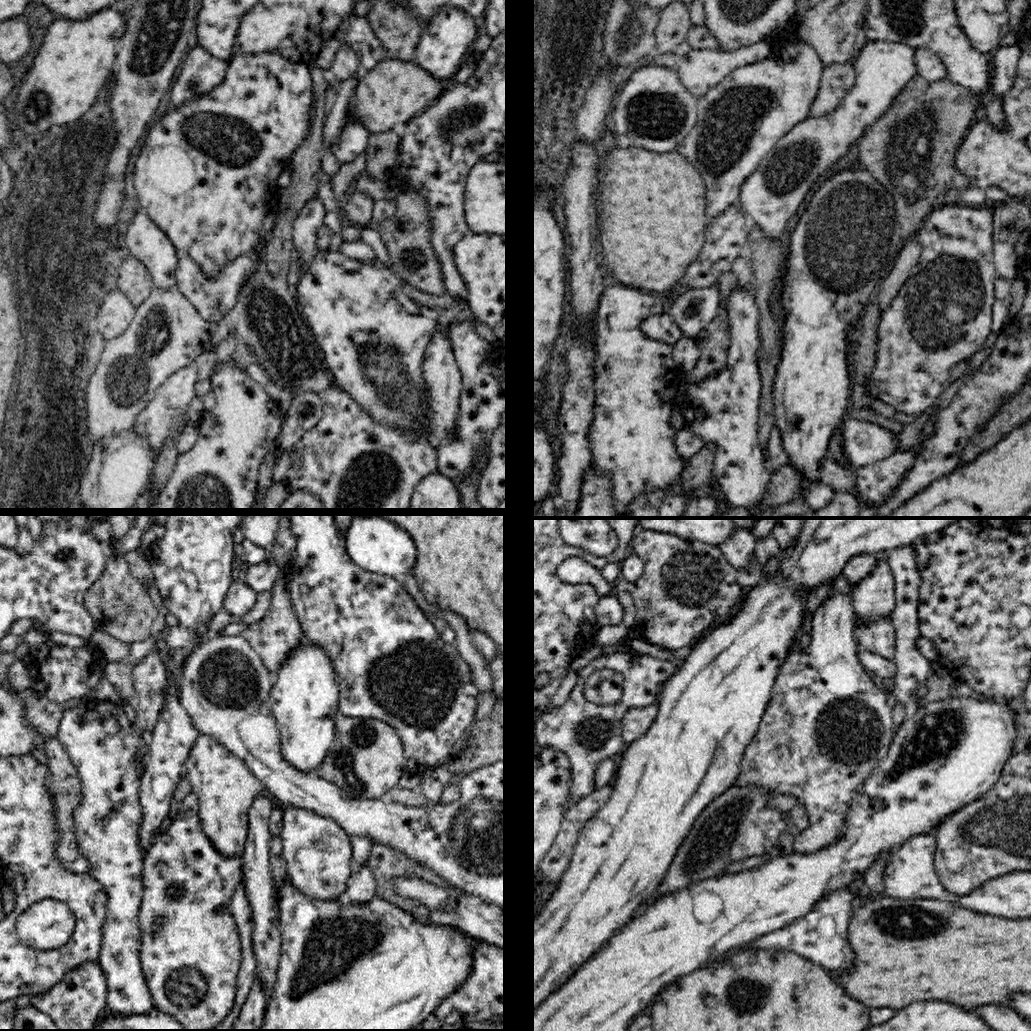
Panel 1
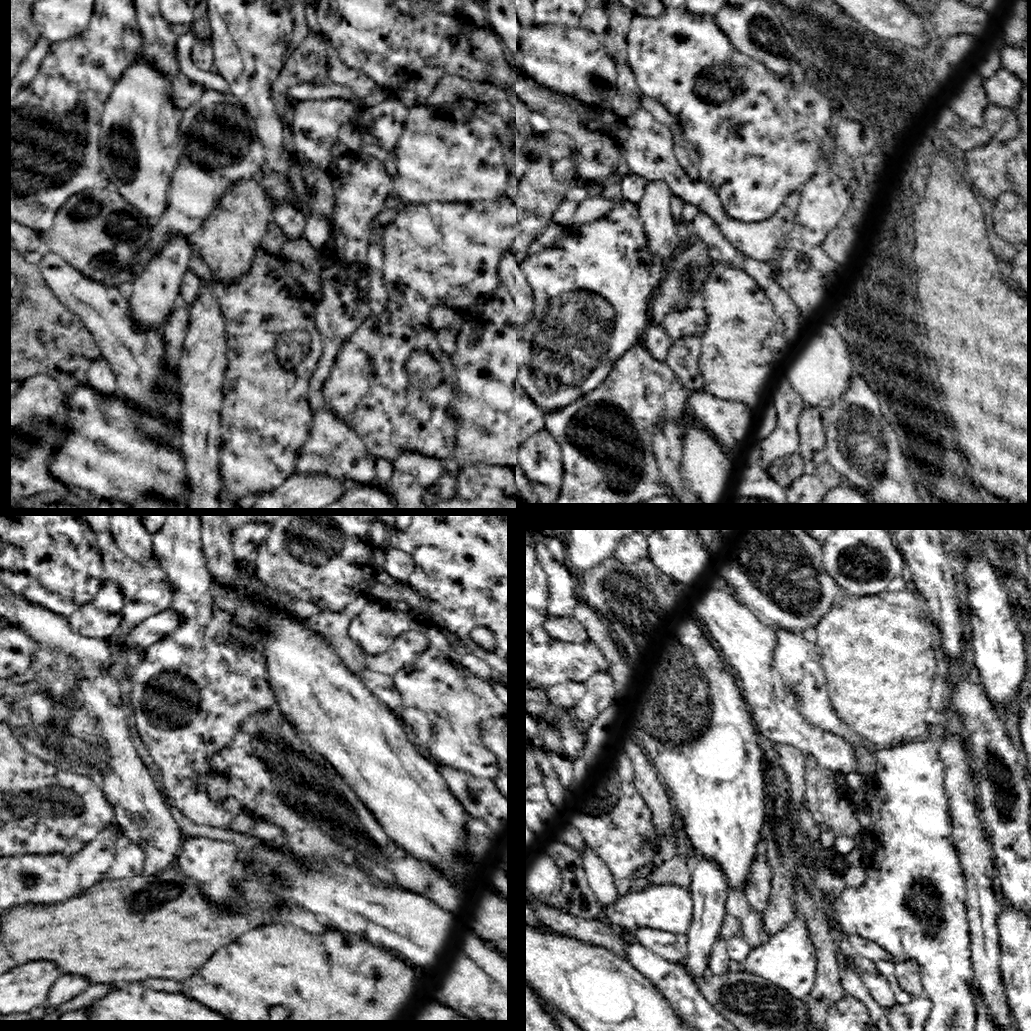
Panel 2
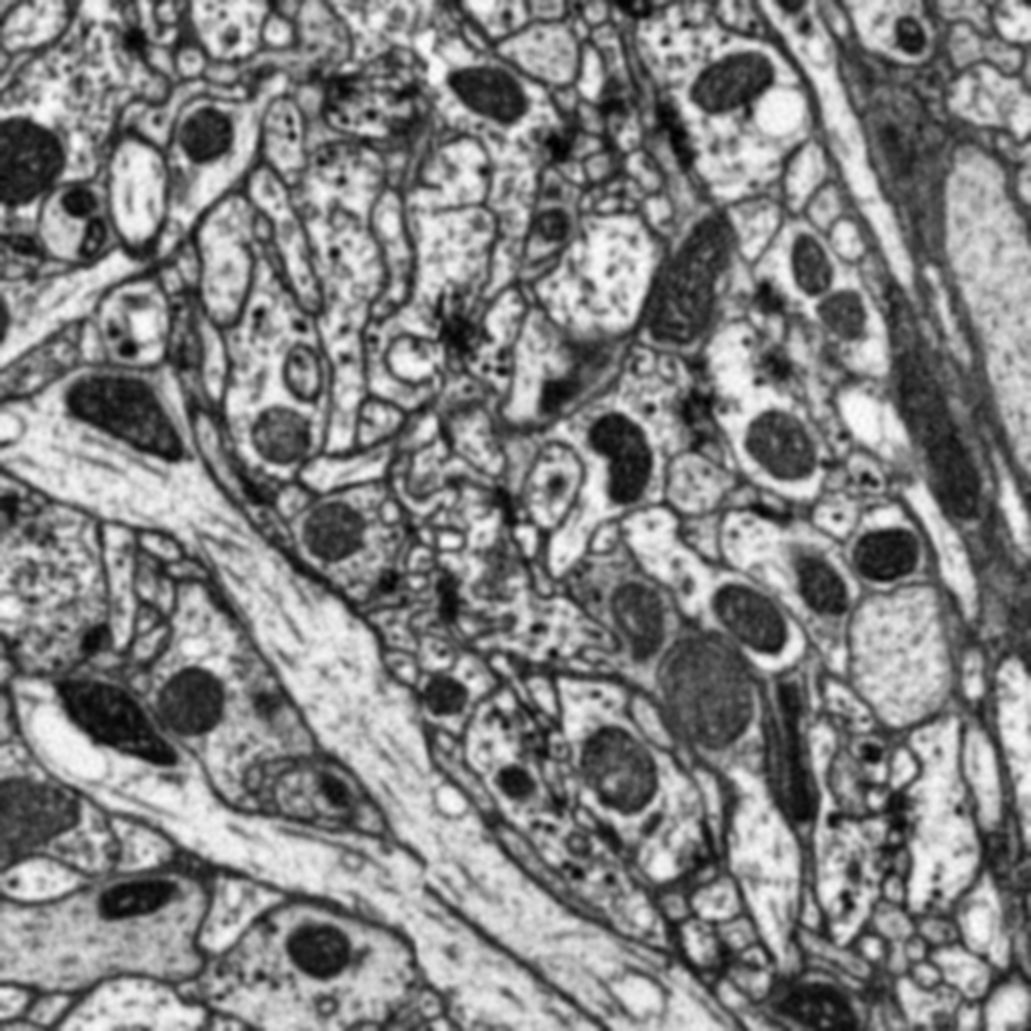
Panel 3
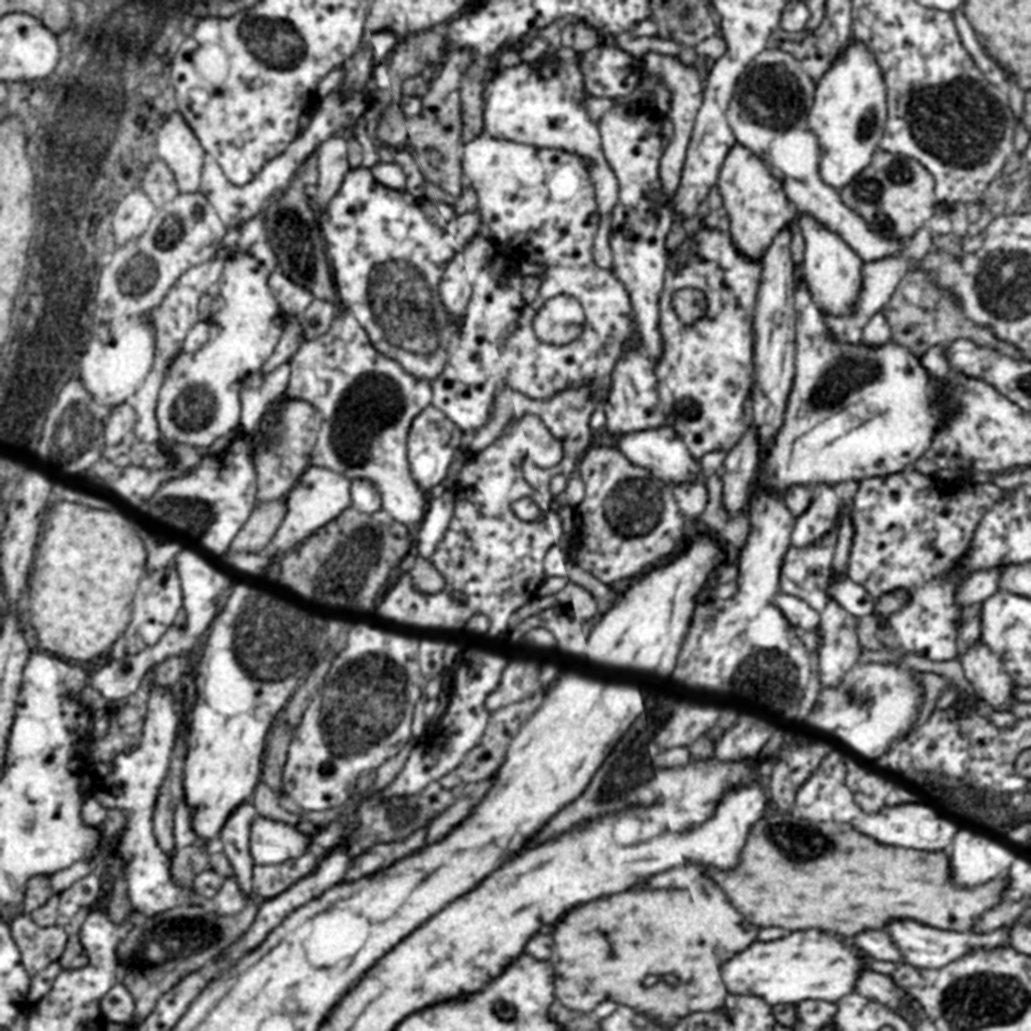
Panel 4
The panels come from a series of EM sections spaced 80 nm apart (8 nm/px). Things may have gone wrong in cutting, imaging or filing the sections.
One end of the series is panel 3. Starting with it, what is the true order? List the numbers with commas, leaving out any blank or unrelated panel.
3, 1, 4, 2

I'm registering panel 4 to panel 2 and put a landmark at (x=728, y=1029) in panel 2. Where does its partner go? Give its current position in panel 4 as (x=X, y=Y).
(x=214, y=963)

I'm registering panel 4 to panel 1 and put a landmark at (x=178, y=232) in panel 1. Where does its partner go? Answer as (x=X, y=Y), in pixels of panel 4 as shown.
(x=208, y=128)

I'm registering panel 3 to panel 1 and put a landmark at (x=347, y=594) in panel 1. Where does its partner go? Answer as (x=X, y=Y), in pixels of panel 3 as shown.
(x=78, y=63)

